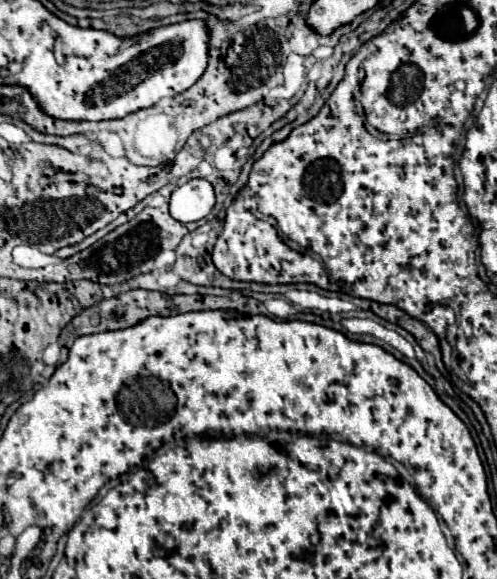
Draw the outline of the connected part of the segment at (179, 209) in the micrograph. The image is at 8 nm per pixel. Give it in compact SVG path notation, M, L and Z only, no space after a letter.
M191 179L173 191L169 211L173 219L189 223L207 217L213 205L215 205L213 185L205 179Z

